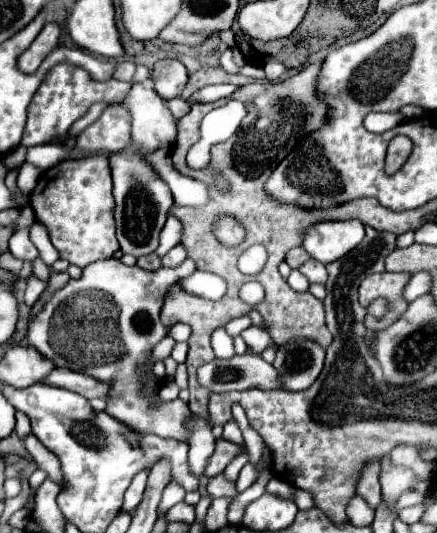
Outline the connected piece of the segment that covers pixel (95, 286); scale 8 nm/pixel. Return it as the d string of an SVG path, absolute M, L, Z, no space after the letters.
M111 257L105 261L95 261L83 269L79 279L69 279L65 287L51 293L45 299L43 309L27 321L27 345L35 347L43 357L51 359L55 367L67 367L71 371L79 371L99 379L101 383L111 383L111 395L107 395L107 413L121 423L129 425L139 433L155 433L159 437L173 437L179 441L189 439L191 429L189 423L193 421L193 411L187 407L185 401L163 401L159 397L157 385L135 385L139 367L145 367L151 359L153 347L167 335L167 327L159 319L159 311L163 305L163 295L169 285L177 279L185 279L195 271L193 259L185 259L179 267L161 267L157 271L143 271L141 267L133 265L127 267L119 259Z

